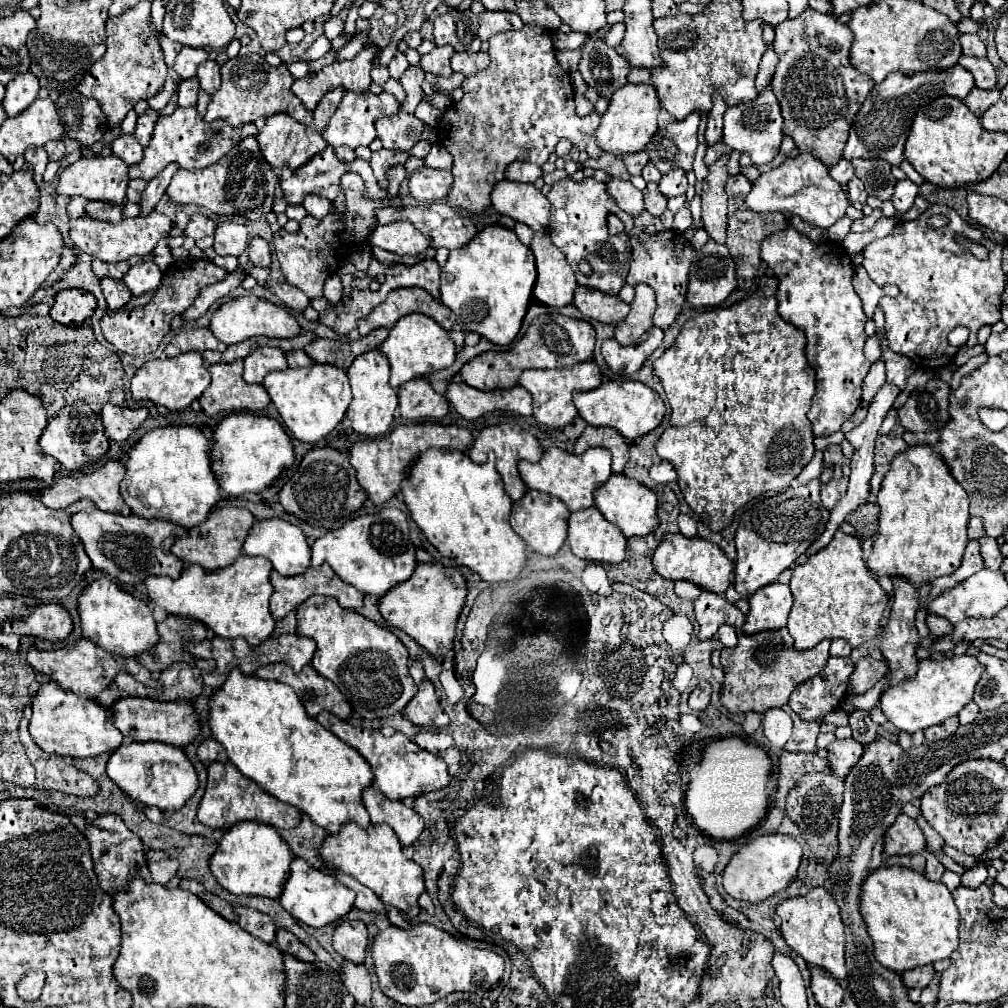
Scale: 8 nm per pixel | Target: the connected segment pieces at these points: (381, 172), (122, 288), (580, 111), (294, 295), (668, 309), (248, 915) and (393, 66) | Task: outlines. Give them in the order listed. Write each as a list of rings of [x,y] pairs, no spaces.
[[[381,149],[381,151],[375,151],[369,165],[373,169],[373,175],[377,177],[377,183],[381,189],[387,189],[389,185],[389,177],[387,177],[387,169],[395,167],[395,165],[403,165],[407,161],[407,153],[403,151],[387,151],[387,149]]]
[[[103,279],[101,281],[101,289],[103,289],[103,295],[109,303],[109,309],[121,309],[129,299],[131,299],[131,293],[129,293],[129,287],[125,285],[123,279]]]
[[[575,95],[574,101],[576,105],[576,113],[580,117],[589,115],[594,111],[594,104],[592,104],[584,95]]]
[[[269,281],[269,291],[273,291],[279,299],[281,299],[281,303],[283,305],[287,305],[289,309],[293,309],[293,311],[299,311],[299,313],[303,313],[307,307],[309,307],[309,297],[301,291],[301,289],[297,289],[297,287],[293,287],[293,285],[289,285],[289,283],[277,283],[277,281]]]
[[[641,211],[639,215],[633,217],[635,225],[629,231],[629,241],[631,241],[631,267],[627,275],[629,285],[637,283],[647,283],[653,287],[657,295],[657,309],[653,315],[653,325],[655,327],[669,327],[677,319],[677,315],[683,309],[685,303],[685,293],[689,285],[689,267],[695,257],[695,249],[689,243],[689,239],[675,231],[675,229],[665,229],[659,217],[649,215],[647,211]]]
[[[235,907],[233,911],[239,915],[237,923],[239,923],[241,929],[249,931],[249,935],[259,937],[265,943],[273,943],[277,927],[267,915],[261,915],[255,909],[251,909],[251,907]]]
[[[397,51],[397,55],[395,55],[395,57],[391,59],[391,63],[387,65],[387,69],[389,69],[389,73],[391,73],[393,79],[401,79],[401,75],[409,69],[409,63],[407,63],[405,55],[403,55],[401,51]]]

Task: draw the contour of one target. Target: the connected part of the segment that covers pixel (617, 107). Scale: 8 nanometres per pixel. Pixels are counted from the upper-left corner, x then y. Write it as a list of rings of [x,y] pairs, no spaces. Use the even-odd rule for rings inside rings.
[[[627,83],[619,89],[609,101],[607,111],[601,117],[601,125],[597,127],[597,145],[603,151],[611,151],[615,155],[627,155],[643,151],[657,133],[657,115],[661,103],[653,85],[631,85]]]

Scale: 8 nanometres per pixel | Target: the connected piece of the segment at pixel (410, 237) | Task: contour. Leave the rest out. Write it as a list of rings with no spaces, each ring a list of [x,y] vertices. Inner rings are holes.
[[[395,221],[389,225],[377,225],[369,235],[368,243],[381,247],[395,255],[419,255],[431,247],[429,237],[425,237],[413,223]]]

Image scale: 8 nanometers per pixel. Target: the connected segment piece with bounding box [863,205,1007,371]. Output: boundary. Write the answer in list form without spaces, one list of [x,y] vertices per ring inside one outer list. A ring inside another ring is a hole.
[[[945,205],[945,217],[949,217],[949,225],[941,227],[941,229],[945,229],[945,251],[943,249],[935,251],[935,229],[931,229],[927,225],[927,219],[913,219],[913,221],[899,221],[887,237],[867,245],[865,253],[863,253],[865,255],[863,267],[867,269],[869,277],[879,287],[897,285],[897,289],[899,289],[897,297],[882,297],[879,301],[881,309],[885,311],[885,331],[887,331],[889,347],[895,353],[901,353],[901,355],[909,357],[917,369],[927,369],[927,371],[935,371],[935,369],[943,367],[945,363],[949,363],[955,357],[957,347],[951,347],[947,343],[947,335],[957,325],[969,327],[971,335],[969,335],[969,341],[965,345],[973,347],[973,345],[979,343],[977,341],[977,331],[983,325],[995,325],[1001,319],[1001,293],[1003,293],[1005,281],[1007,281],[1005,273],[1001,269],[1001,247],[997,243],[985,239],[981,231],[969,227],[947,205]],[[957,235],[963,235],[965,239],[977,241],[979,245],[987,247],[987,251],[989,251],[987,259],[977,259],[969,249],[959,245],[957,239],[955,239]]]

